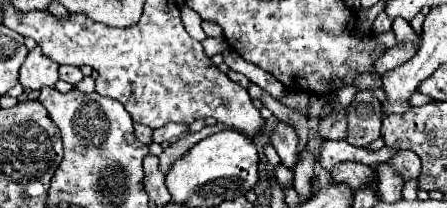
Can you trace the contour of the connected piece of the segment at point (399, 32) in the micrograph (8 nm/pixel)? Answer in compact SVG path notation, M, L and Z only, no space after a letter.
M394 19L394 21L392 21L392 33L394 33L394 37L396 37L396 43L406 43L406 41L410 41L412 45L418 47L418 43L422 41L422 35L416 33L406 19Z

